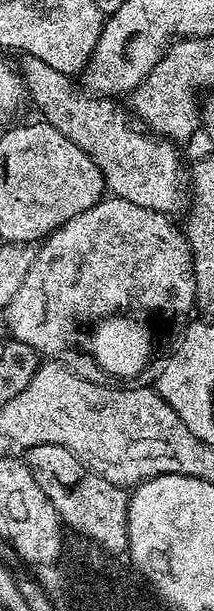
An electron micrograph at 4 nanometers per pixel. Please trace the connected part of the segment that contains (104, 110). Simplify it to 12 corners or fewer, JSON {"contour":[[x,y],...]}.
{"contour":[[22,55],[31,102],[118,199],[186,209],[178,148],[116,99]]}

